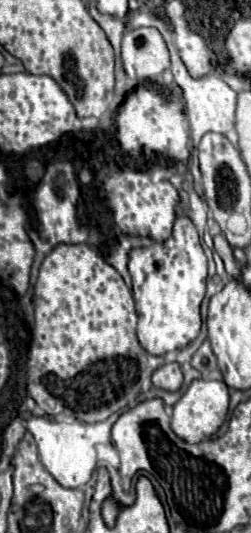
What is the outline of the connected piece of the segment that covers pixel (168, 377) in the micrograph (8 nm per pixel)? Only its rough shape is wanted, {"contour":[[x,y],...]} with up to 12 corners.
{"contour":[[166,363],[152,375],[152,385],[178,391],[182,371],[178,363]]}

